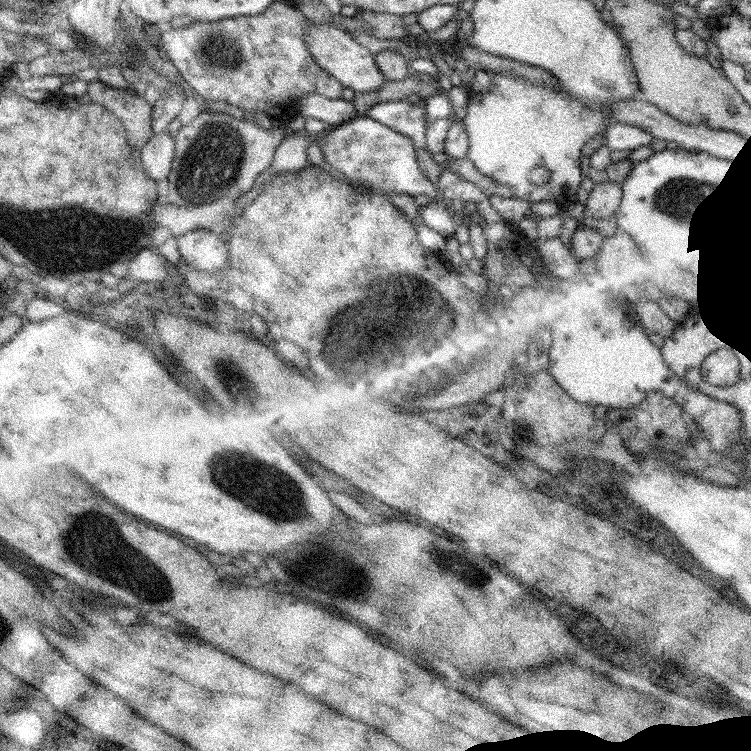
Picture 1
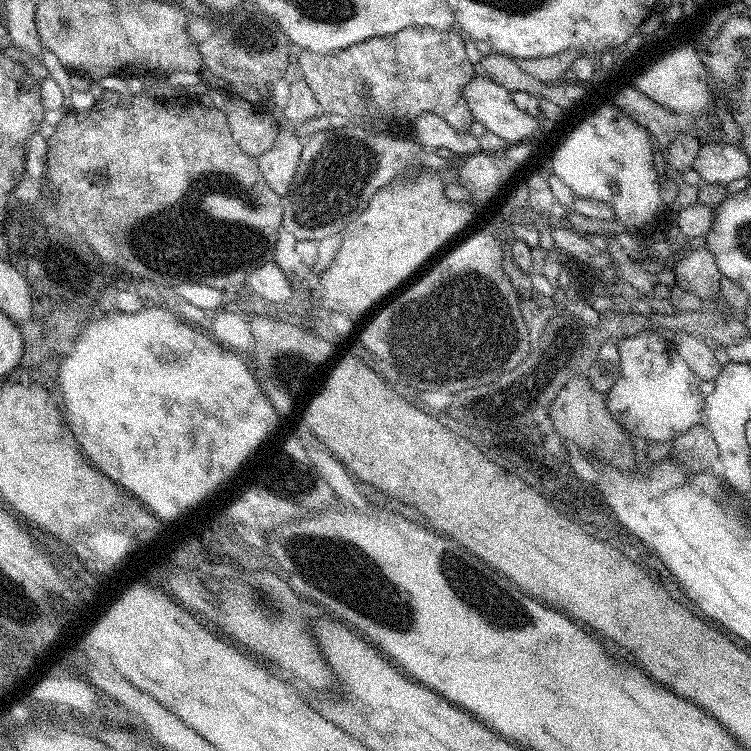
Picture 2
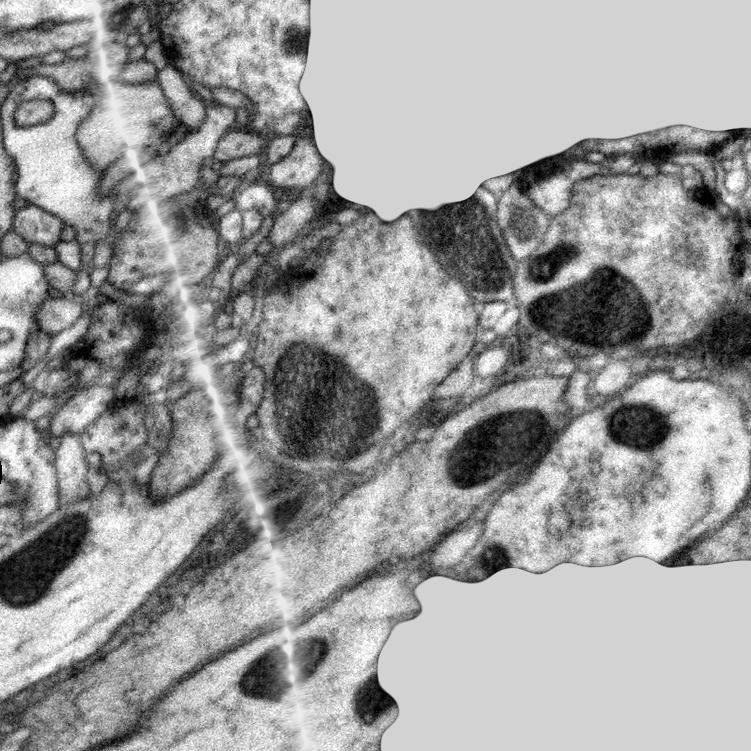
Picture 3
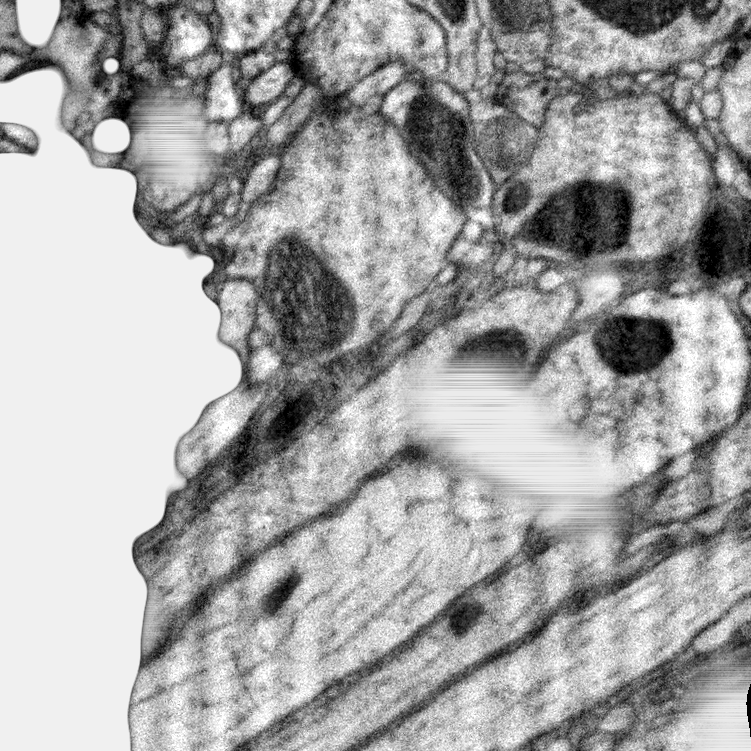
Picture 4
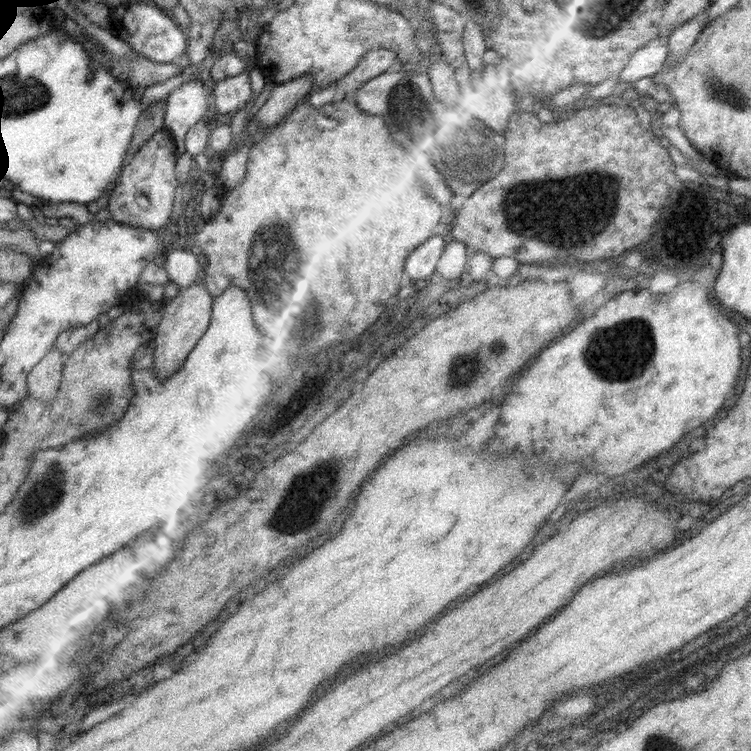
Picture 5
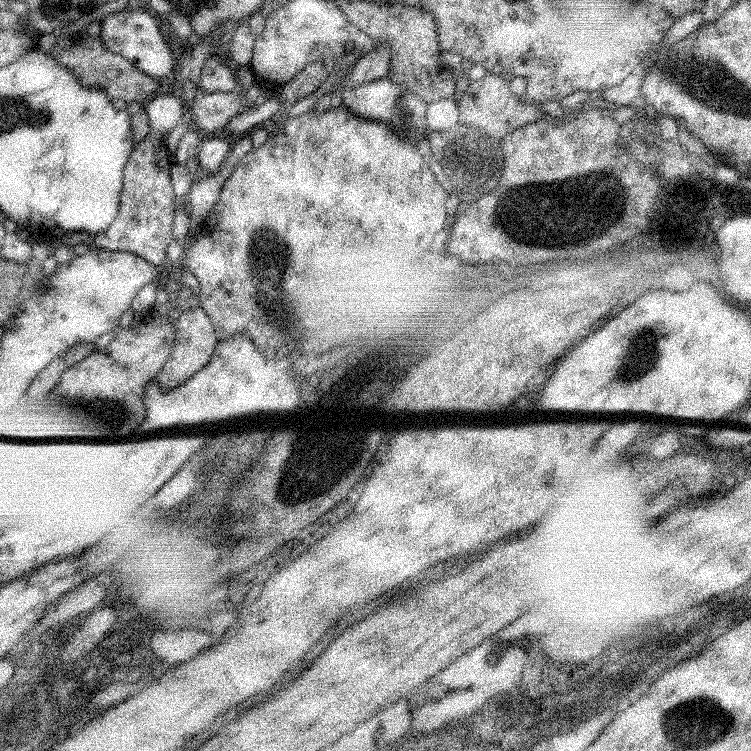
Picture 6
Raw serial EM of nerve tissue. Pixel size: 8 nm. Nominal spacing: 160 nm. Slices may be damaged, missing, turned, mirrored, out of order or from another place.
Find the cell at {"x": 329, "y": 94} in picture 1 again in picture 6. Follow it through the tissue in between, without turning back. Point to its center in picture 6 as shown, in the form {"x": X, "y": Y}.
{"x": 308, "y": 30}

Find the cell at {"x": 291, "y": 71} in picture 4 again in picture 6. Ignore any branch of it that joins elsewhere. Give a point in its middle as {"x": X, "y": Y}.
{"x": 210, "y": 112}

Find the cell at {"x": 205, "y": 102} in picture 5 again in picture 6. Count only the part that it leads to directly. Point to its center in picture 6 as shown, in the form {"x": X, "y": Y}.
{"x": 164, "y": 113}

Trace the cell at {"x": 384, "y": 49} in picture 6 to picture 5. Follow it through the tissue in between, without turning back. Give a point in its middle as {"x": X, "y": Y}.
{"x": 378, "y": 61}

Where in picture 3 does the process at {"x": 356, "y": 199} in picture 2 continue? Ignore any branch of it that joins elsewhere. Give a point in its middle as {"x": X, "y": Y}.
{"x": 456, "y": 219}

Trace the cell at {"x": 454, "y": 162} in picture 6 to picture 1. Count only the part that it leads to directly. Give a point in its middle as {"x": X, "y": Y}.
{"x": 156, "y": 158}

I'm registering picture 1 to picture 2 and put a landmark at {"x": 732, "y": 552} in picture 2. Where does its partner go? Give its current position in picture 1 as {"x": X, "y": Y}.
{"x": 697, "y": 501}

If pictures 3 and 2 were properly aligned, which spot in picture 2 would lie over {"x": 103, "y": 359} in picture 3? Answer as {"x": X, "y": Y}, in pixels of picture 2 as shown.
{"x": 666, "y": 296}

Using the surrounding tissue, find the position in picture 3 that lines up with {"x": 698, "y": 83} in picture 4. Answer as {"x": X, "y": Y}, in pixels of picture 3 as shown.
{"x": 712, "y": 165}

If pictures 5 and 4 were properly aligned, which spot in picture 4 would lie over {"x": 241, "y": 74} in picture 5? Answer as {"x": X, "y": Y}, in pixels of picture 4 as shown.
{"x": 265, "y": 68}

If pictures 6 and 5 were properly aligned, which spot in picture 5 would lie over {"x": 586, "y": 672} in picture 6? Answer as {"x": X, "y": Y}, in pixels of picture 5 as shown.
{"x": 581, "y": 694}

